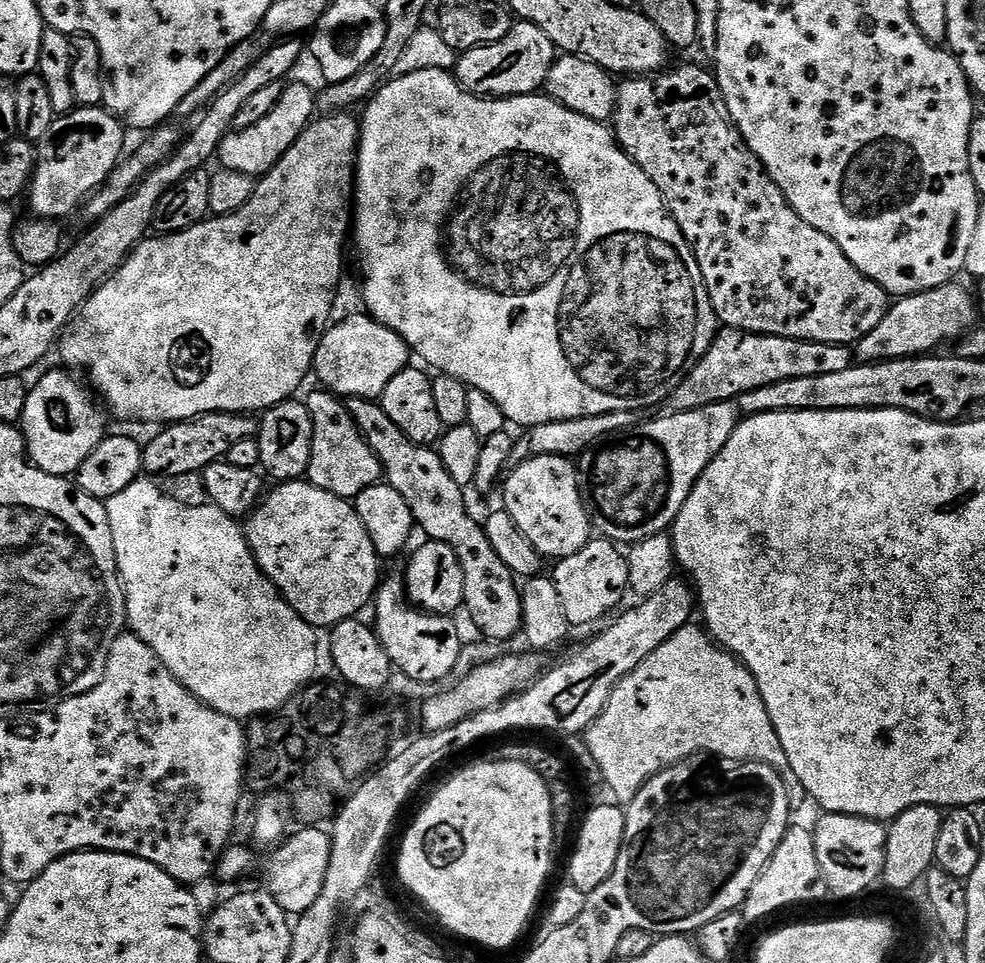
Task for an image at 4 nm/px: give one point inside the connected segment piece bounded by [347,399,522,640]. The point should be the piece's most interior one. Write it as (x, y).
(492, 597)

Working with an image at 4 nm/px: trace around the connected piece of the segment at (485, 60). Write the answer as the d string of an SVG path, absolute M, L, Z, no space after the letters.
M523 22L513 23L511 30L502 38L493 44L478 46L472 48L469 52L459 53L454 75L456 81L468 92L473 92L476 96L485 98L507 98L510 96L530 96L539 93L547 85L548 75L552 69L552 63L558 59L558 49L538 26L525 24Z

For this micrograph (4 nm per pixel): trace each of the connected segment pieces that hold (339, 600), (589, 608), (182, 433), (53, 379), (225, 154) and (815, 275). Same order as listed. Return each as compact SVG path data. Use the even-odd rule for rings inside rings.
M304 478L280 482L275 487L246 520L248 545L258 566L266 578L274 582L289 606L313 628L330 630L338 622L359 617L360 611L373 603L381 583L382 558L374 550L374 542L370 542L370 534L366 534L366 526L362 526L362 518L358 518L355 507L340 496L309 484Z
M593 538L578 554L570 554L551 569L554 586L562 597L569 625L592 624L603 618L607 612L615 613L624 600L628 586L628 557L613 541ZM620 551L620 552L619 552ZM617 607L617 608L616 608ZM616 608L616 609L615 609Z
M211 412L161 427L157 432L160 433L149 444L143 445L143 471L152 478L167 478L174 474L203 473L211 464L225 459L230 446L253 439L257 435L258 424L251 415L243 412Z
M59 371L46 373L37 384L33 383L29 387L26 410L19 427L24 433L26 455L37 468L46 474L72 478L82 462L86 462L86 458L90 458L90 454L94 454L94 450L103 442L106 412L95 399L92 401L88 397L89 389L84 389L72 377L75 375Z
M291 84L285 87L282 98L278 98L274 110L270 110L266 118L254 122L254 126L249 128L229 131L220 143L218 161L221 169L229 168L253 178L263 178L284 157L286 150L294 146L296 139L314 119L317 93L304 84Z
M684 64L673 72L668 71L625 79L616 93L616 110L610 124L614 129L617 144L643 170L646 178L650 178L650 182L658 186L664 205L668 207L668 213L674 218L678 230L682 230L698 262L698 270L702 270L702 282L706 286L706 294L710 298L710 306L714 310L717 321L725 328L763 336L854 346L862 337L870 334L870 330L874 330L874 326L878 326L878 322L882 322L882 318L888 313L889 293L885 292L882 286L878 286L878 282L866 278L866 274L862 274L862 270L858 270L858 266L854 266L854 262L850 262L850 258L842 254L838 242L826 238L822 230L814 230L814 226L810 226L810 222L803 220L788 204L788 199L782 194L782 190L778 190L775 182L768 177L768 172L762 166L760 159L748 149L748 143L742 138L740 129L732 123L732 117L728 115L728 107L722 98L715 75L709 69L707 72L706 69L695 68L692 64Z

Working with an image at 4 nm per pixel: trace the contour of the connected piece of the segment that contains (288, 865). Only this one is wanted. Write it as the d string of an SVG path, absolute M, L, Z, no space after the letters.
M304 826L301 829L281 841L262 866L265 889L276 897L289 916L299 916L317 901L330 864L331 835L318 826Z

